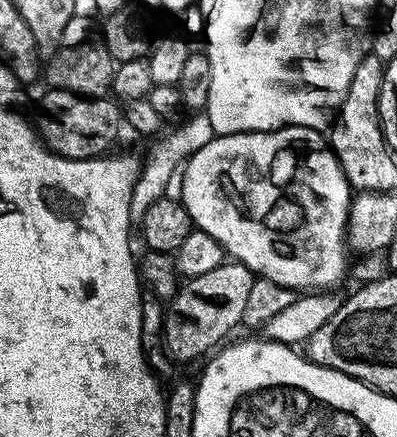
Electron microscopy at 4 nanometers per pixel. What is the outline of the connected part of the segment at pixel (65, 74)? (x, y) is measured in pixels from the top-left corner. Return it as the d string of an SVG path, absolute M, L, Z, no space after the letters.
M72 16L62 30L60 44L53 56L47 57L42 76L48 88L64 88L79 96L104 98L109 95L112 86L114 61L110 50L106 50L103 35L92 29L93 21L86 17Z

